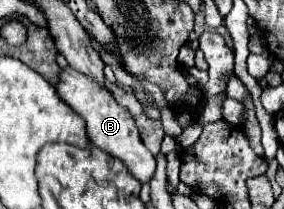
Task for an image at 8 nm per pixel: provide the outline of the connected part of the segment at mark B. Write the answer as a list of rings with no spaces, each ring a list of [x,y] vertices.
[[[71,67],[61,71],[61,83],[57,83],[57,93],[59,97],[71,105],[87,123],[87,135],[89,141],[103,149],[105,153],[109,153],[111,157],[123,161],[123,165],[127,167],[127,171],[139,181],[139,183],[149,183],[153,173],[155,173],[155,157],[151,155],[151,151],[143,145],[135,119],[121,107],[117,105],[117,101],[113,99],[113,93],[109,89],[97,87],[97,83],[93,83],[89,77],[81,75],[79,71],[73,71]]]

